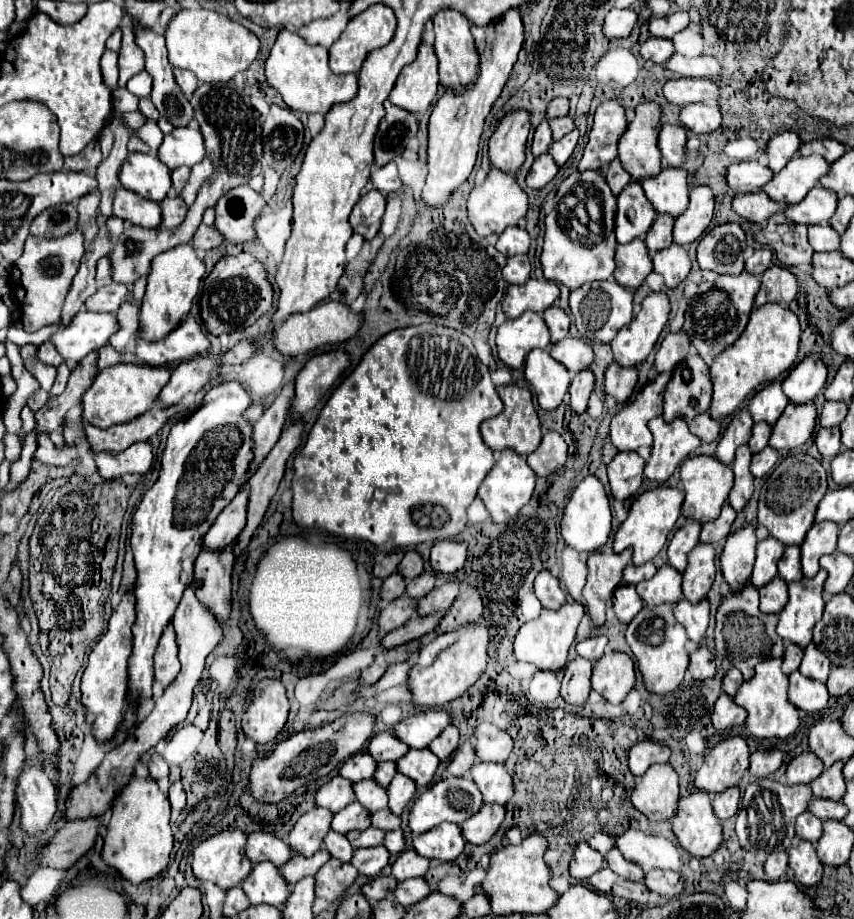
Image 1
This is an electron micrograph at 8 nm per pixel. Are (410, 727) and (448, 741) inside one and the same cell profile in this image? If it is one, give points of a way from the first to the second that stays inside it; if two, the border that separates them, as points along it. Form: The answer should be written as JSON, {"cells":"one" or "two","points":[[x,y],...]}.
{"cells":"two","points":[[428,748],[428,745],[430,745],[430,743],[434,739],[436,739],[436,737],[438,737],[439,734],[442,734],[443,728],[453,725]]}

